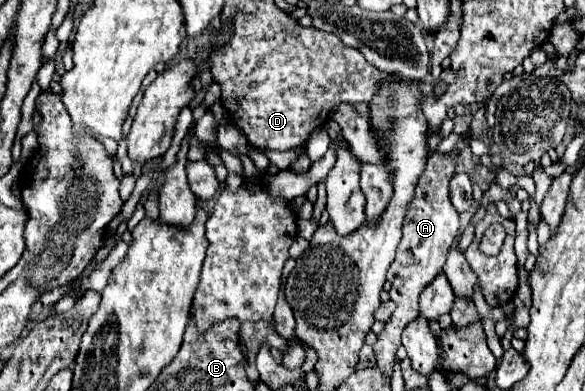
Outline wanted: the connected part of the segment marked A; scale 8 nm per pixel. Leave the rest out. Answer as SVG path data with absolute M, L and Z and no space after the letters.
M433 153L427 159L427 167L417 183L415 199L409 203L409 209L403 221L403 237L397 247L395 261L391 263L387 271L387 281L391 283L389 295L397 307L391 319L385 323L383 331L377 335L377 341L373 347L375 357L377 357L377 367L383 367L385 375L391 375L391 369L397 357L397 347L401 345L403 329L419 315L421 291L441 273L447 251L451 249L455 235L459 231L459 213L449 201L449 181L455 175L455 167L457 167L455 153Z

